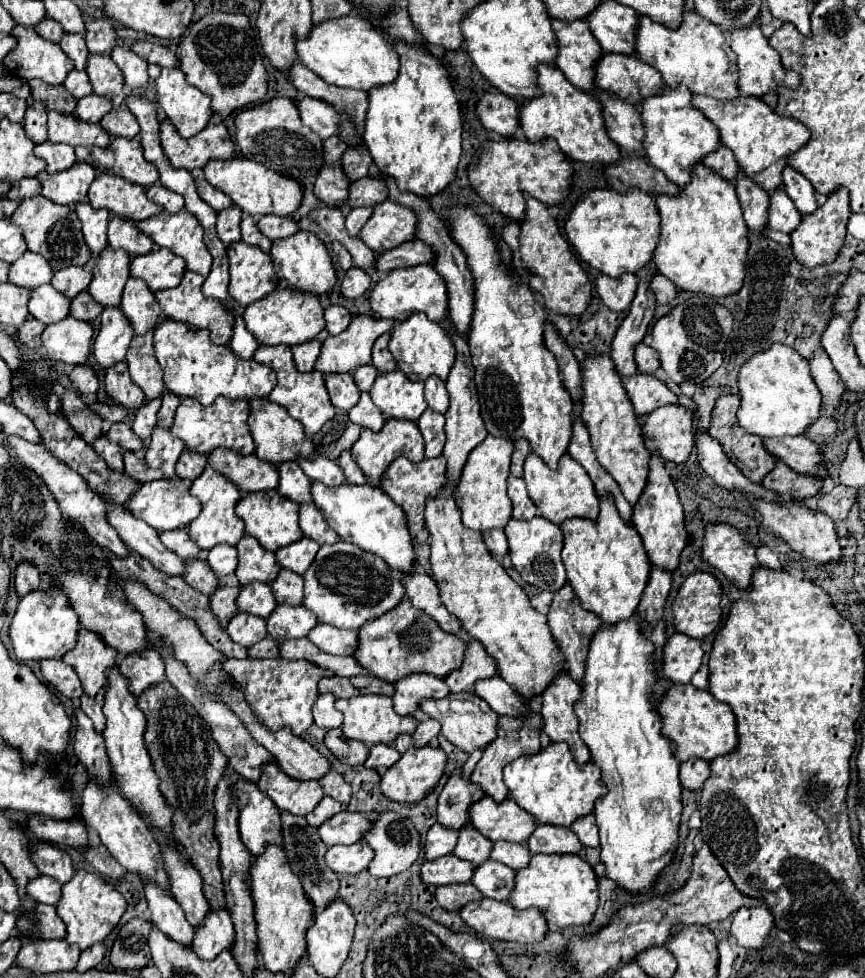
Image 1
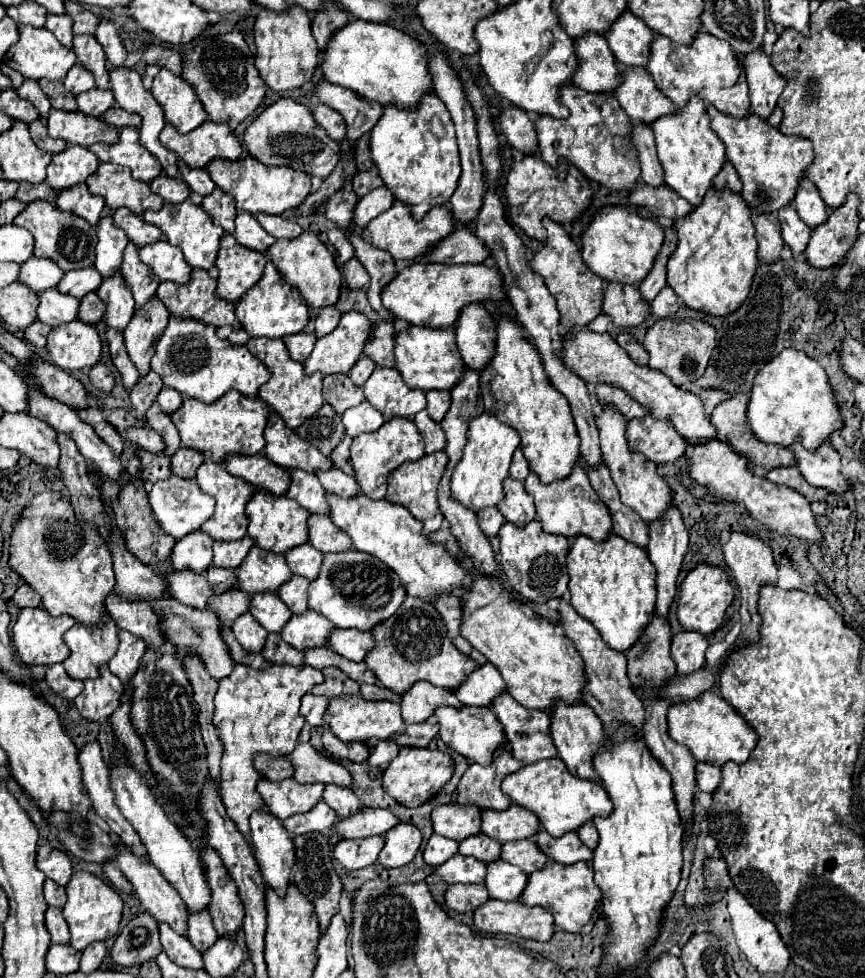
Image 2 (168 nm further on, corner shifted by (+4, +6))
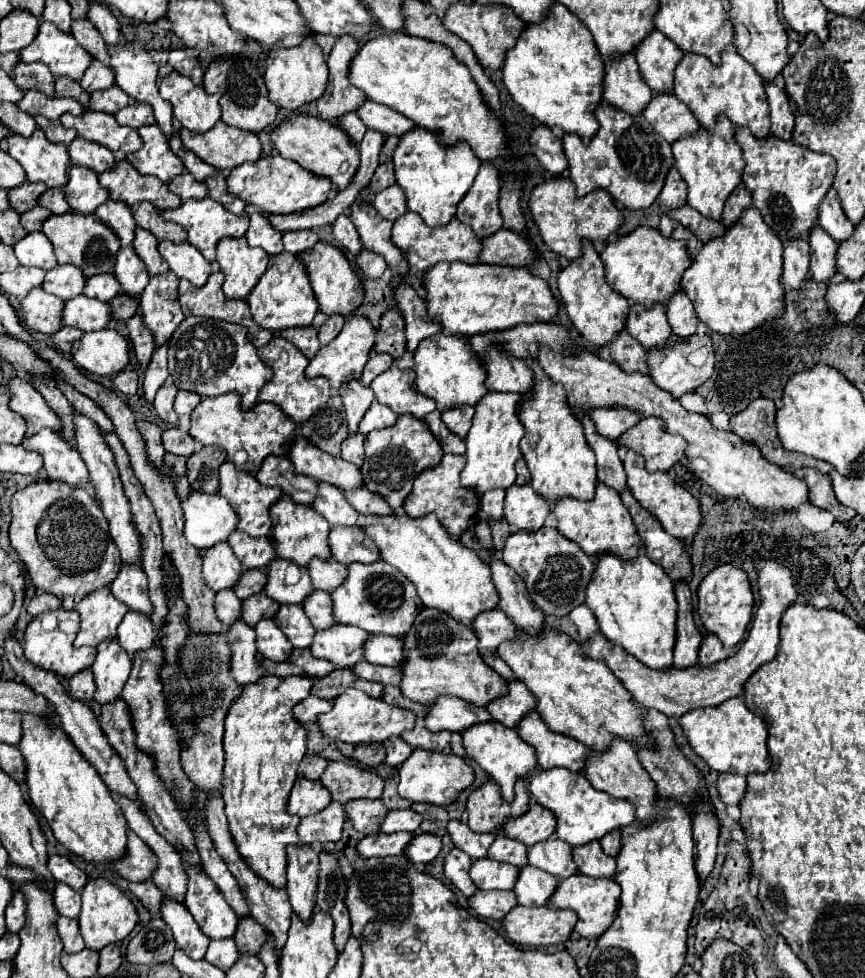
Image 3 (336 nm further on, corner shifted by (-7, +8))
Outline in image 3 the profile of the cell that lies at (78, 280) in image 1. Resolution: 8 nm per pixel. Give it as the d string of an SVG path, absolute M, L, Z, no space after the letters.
M96 274L88 278L84 294L88 298L110 302L114 296L120 294L120 282L116 282L114 274Z

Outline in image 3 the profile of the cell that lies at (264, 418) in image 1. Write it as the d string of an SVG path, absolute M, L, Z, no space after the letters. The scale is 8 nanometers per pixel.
M298 438L290 448L290 460L298 474L314 478L316 482L328 482L340 490L356 490L362 486L360 470L338 456L316 450L306 438Z

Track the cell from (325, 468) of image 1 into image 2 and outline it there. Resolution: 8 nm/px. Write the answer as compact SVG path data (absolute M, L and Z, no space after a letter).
M337 466L329 468L329 470L317 470L315 472L319 482L323 484L323 488L327 492L335 492L339 496L355 496L359 492L359 486L355 482L355 478L351 478L349 474L345 474L343 470L339 470Z

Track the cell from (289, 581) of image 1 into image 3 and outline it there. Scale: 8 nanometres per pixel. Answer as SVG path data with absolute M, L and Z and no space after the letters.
M314 590L312 598L308 598L308 602L304 602L302 608L310 622L316 626L316 630L328 630L336 624L332 614L332 598L328 592Z

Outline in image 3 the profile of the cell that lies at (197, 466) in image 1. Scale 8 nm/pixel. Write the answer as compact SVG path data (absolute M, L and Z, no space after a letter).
M202 446L188 458L188 480L192 490L202 490L206 494L218 492L218 468L226 462L224 448Z

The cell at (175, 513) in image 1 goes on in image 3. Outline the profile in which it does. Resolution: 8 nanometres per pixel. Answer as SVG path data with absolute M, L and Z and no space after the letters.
M190 492L190 496L182 500L182 510L186 518L184 536L198 550L226 542L240 522L236 510L220 494Z

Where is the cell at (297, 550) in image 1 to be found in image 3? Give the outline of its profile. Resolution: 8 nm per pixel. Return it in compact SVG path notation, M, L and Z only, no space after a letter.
M312 560L308 566L312 584L316 590L324 590L324 592L334 592L338 586L342 586L342 582L348 576L348 566L334 562L334 560Z

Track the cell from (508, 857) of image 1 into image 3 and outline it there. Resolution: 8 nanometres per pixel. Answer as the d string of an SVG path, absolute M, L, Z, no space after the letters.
M548 838L544 842L534 844L528 852L528 862L530 866L550 872L558 878L568 878L578 872L578 866L572 860L572 846L560 842L558 838Z

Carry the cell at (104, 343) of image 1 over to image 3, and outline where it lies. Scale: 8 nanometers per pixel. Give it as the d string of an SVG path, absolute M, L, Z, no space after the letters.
M132 244L120 248L116 268L114 268L114 276L122 284L122 292L130 294L134 298L138 298L142 294L144 286L148 284L150 276L148 276L146 264L138 258Z

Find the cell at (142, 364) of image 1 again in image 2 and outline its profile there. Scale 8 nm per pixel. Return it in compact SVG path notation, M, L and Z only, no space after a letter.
M153 296L153 300L145 304L145 308L135 310L133 320L123 332L127 354L141 376L147 376L151 370L149 362L155 352L157 336L161 336L161 332L165 330L167 318L169 318L167 308L161 304L161 300Z

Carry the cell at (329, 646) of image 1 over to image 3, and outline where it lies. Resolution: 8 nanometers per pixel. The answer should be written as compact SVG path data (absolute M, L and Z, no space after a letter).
M370 636L366 646L366 660L380 666L398 668L404 662L404 642L400 638Z

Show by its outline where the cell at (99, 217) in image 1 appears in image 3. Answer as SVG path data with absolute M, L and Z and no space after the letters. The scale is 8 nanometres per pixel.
M86 166L70 168L70 180L64 194L72 210L80 214L92 214L96 206L108 200L108 190L98 184L98 174Z

